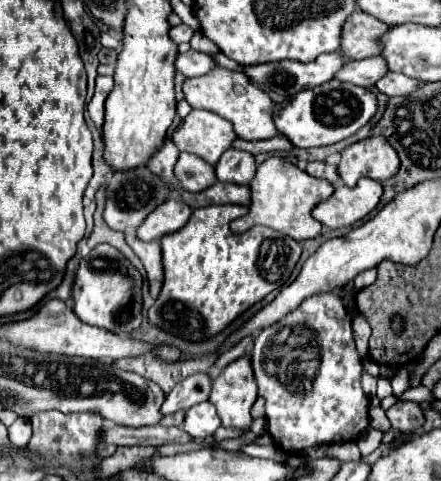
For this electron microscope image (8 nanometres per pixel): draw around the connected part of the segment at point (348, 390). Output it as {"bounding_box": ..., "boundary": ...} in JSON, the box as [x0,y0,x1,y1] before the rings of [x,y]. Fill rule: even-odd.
{"bounding_box":[252,294,370,452],"boundary":[[[336,294],[310,296],[300,308],[288,312],[284,320],[278,320],[268,330],[264,328],[254,338],[252,368],[258,382],[258,394],[266,398],[268,432],[274,444],[286,452],[302,452],[314,444],[336,444],[346,440],[358,440],[368,426],[370,400],[362,390],[362,358],[354,342],[352,316],[344,302]]]}

